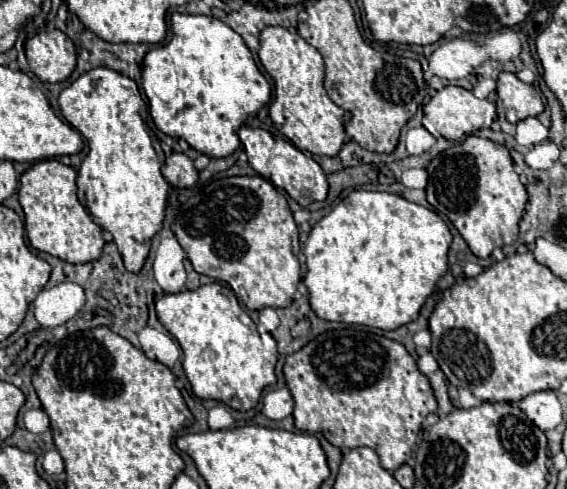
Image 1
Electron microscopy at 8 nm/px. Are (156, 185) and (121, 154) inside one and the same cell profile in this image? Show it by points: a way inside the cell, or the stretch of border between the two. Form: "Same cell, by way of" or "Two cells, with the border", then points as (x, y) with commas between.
Same cell, by way of (123, 173)

